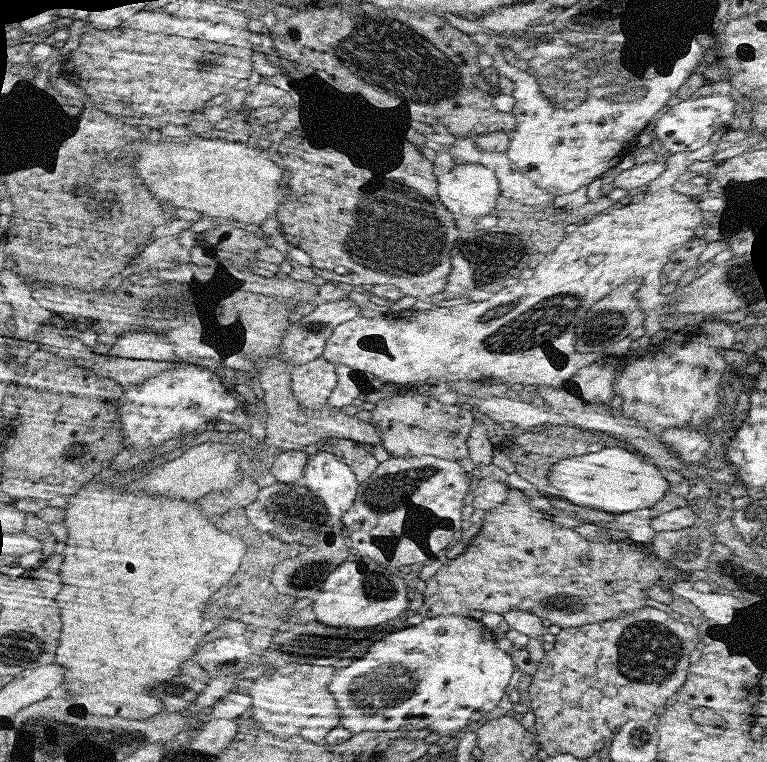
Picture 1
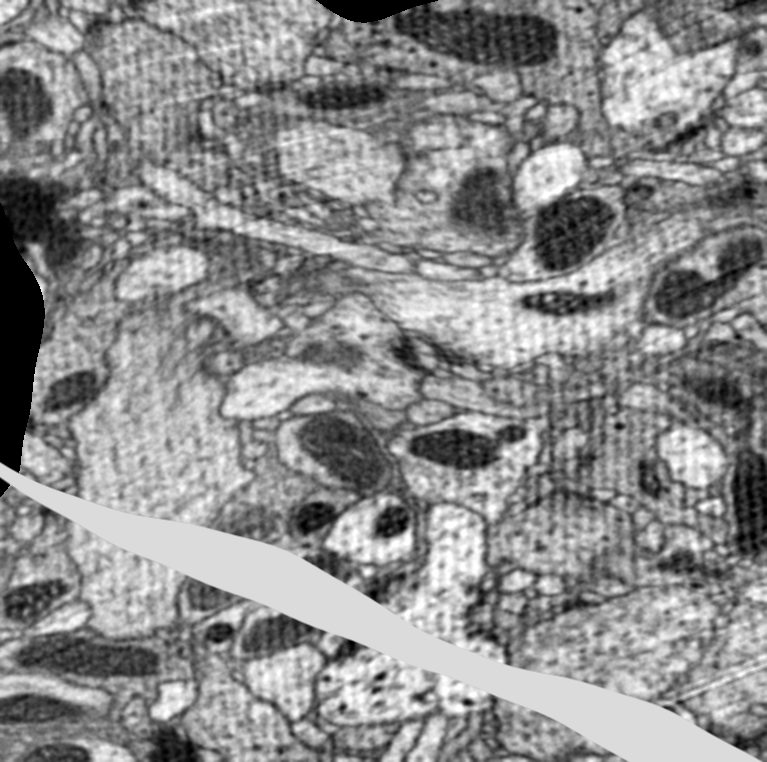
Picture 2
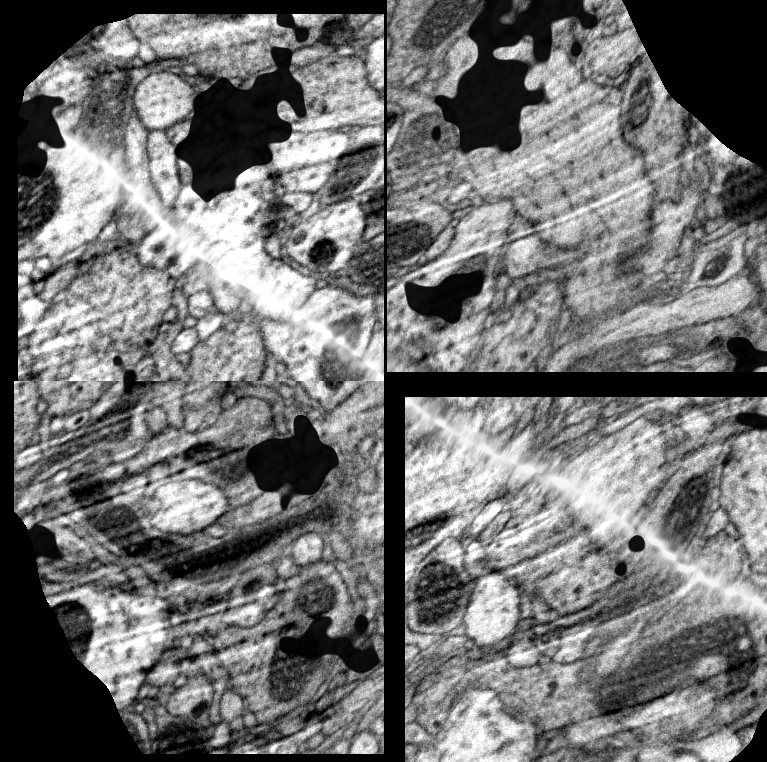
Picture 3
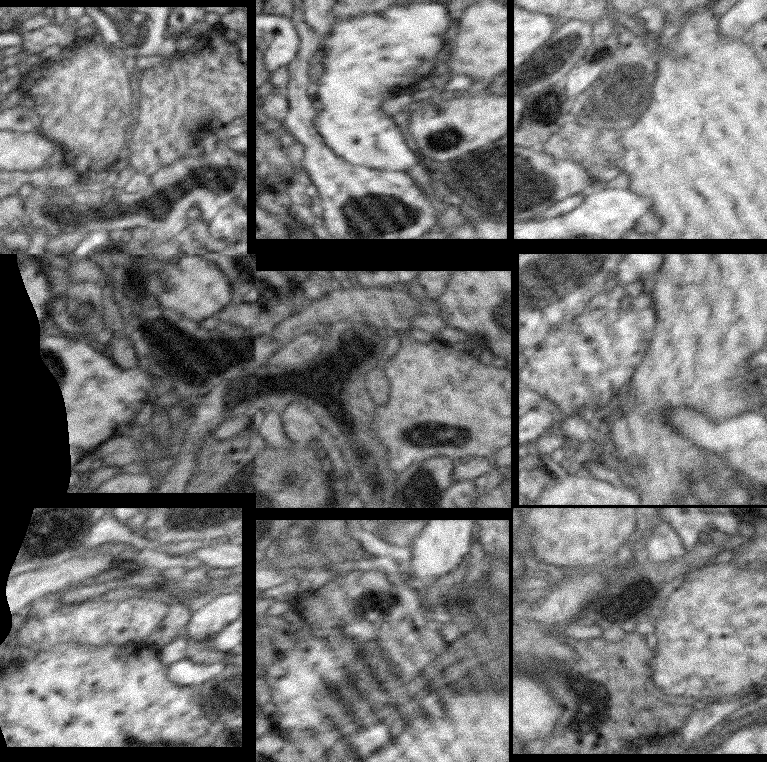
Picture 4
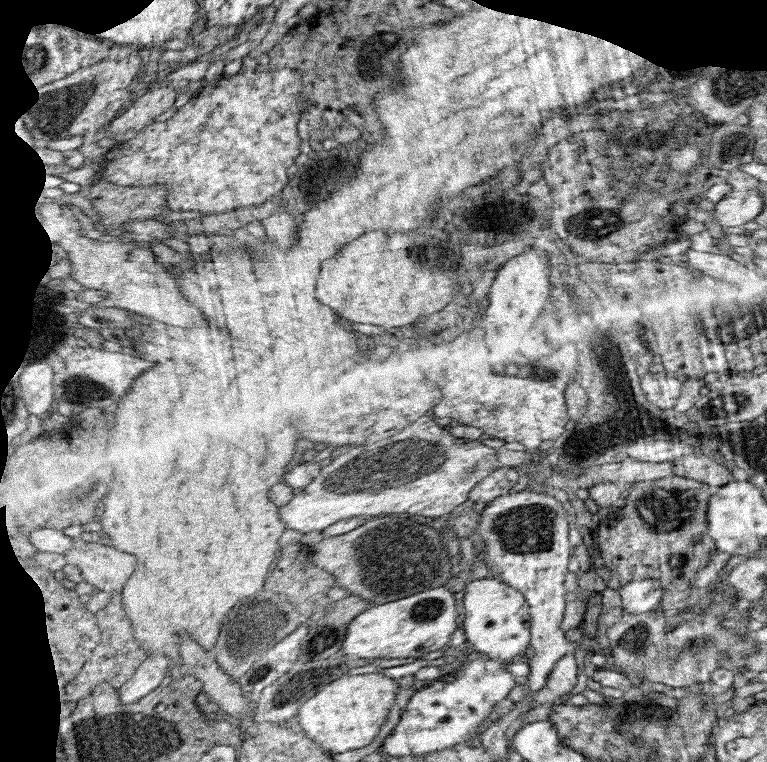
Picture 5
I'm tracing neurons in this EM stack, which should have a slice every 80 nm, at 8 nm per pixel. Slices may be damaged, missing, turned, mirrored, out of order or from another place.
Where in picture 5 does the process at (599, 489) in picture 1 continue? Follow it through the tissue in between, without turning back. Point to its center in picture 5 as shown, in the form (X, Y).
(735, 514)

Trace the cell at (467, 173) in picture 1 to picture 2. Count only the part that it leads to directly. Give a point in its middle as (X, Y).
(548, 173)

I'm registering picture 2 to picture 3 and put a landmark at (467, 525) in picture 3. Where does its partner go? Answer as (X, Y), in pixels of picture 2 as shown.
(486, 280)

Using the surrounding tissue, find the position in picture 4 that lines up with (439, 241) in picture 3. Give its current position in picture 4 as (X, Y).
(563, 206)

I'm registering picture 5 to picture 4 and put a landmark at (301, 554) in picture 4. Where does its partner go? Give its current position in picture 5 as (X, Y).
(662, 278)

